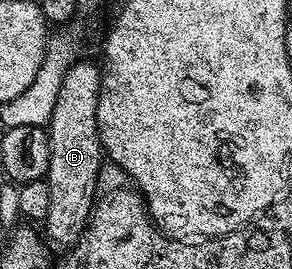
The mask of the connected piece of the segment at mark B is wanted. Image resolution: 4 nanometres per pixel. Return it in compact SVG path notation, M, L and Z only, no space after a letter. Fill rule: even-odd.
M86 59L76 61L65 75L65 83L61 83L61 95L57 95L57 107L47 129L49 163L45 180L49 183L49 215L45 237L56 250L67 251L78 243L97 204L95 184L99 181L99 164L105 161L97 127L97 99L102 78L96 62L94 65Z

